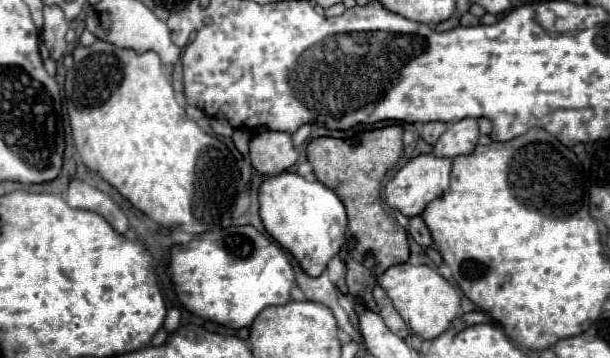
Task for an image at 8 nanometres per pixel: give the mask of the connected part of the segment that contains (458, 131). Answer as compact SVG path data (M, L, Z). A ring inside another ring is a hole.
M463 118L447 126L447 132L433 146L435 156L455 158L461 154L471 154L479 140L479 126L473 118Z

